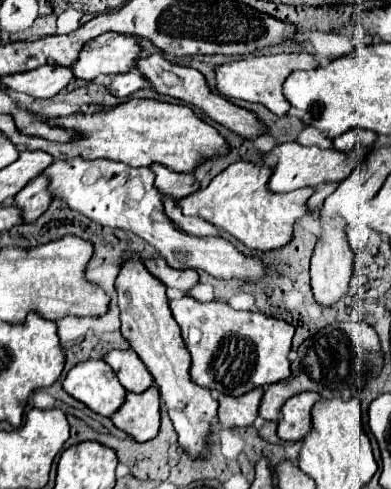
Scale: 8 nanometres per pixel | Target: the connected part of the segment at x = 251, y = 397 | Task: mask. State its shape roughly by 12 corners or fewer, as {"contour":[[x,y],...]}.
{"contour":[[262,387],[242,395],[218,397],[224,427],[252,425]]}

